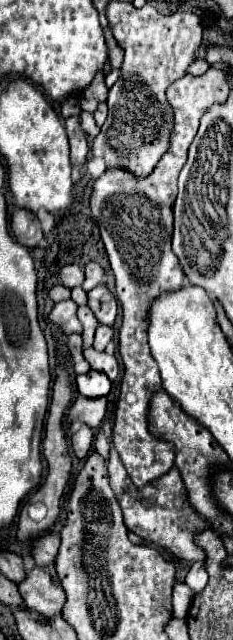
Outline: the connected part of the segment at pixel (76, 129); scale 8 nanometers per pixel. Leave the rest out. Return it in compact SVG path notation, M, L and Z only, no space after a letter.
M72 115L72 117L66 119L66 131L68 131L68 139L70 139L72 163L82 167L86 163L86 155L88 155L88 141L86 141L86 135L80 127L78 115Z

